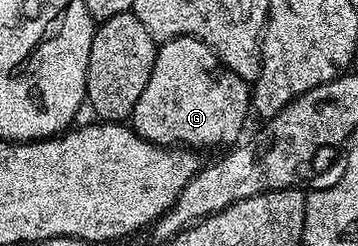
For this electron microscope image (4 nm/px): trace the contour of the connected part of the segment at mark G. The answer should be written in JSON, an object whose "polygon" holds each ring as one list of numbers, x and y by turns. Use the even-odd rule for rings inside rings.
{"polygon":[[183,35,163,40,157,46,150,81,146,81,146,89,142,89,138,105,134,105,130,126,142,139,151,143,183,145,188,149,227,148,241,138,239,135,244,131,244,122,248,115,250,116,250,87,246,80,231,71,201,39,195,39,193,35]]}

